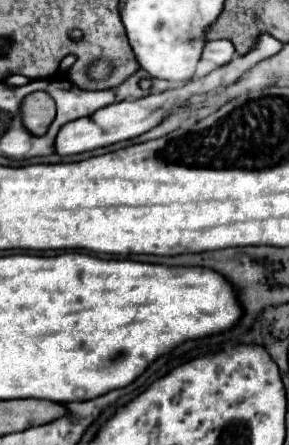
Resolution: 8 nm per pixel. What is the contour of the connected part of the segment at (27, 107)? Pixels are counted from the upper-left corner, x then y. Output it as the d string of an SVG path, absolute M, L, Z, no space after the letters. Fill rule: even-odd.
M24 99L24 105L20 105L20 115L24 127L32 135L44 135L48 125L54 121L54 107L52 101L38 101L38 99Z

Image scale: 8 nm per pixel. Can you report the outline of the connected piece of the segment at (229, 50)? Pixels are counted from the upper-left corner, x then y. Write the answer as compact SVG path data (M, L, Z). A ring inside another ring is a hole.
M206 41L202 59L212 61L216 65L224 65L234 57L234 47L230 41Z

